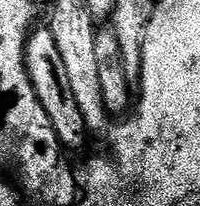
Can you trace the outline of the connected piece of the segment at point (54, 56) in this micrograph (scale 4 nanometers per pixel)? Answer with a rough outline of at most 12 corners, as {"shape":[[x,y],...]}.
{"shape":[[49,26],[26,38],[26,72],[67,152],[88,138]]}

